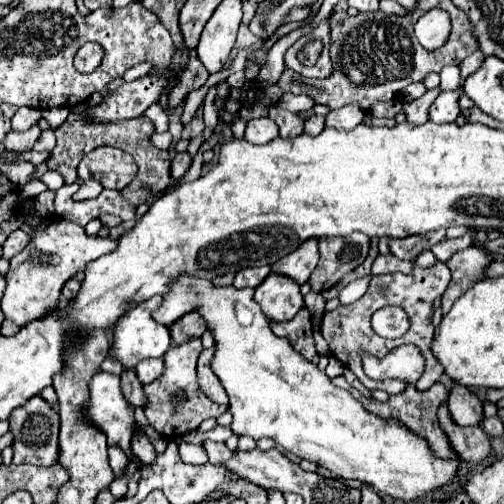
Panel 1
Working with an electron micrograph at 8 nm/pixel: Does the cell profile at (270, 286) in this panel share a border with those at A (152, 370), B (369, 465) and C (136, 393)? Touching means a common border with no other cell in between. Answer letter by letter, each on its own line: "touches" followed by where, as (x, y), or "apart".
A: apart
B: touches (259, 305)
C: apart

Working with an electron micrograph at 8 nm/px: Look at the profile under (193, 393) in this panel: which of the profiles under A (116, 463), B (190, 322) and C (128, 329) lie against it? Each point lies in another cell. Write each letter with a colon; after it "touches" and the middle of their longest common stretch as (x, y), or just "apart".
A: apart
B: touches (186, 340)
C: touches (167, 350)

